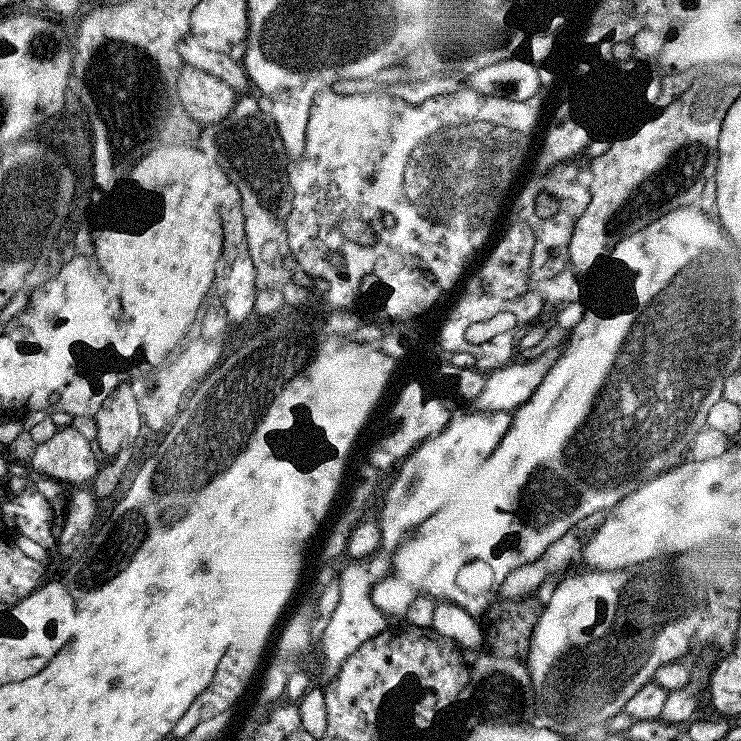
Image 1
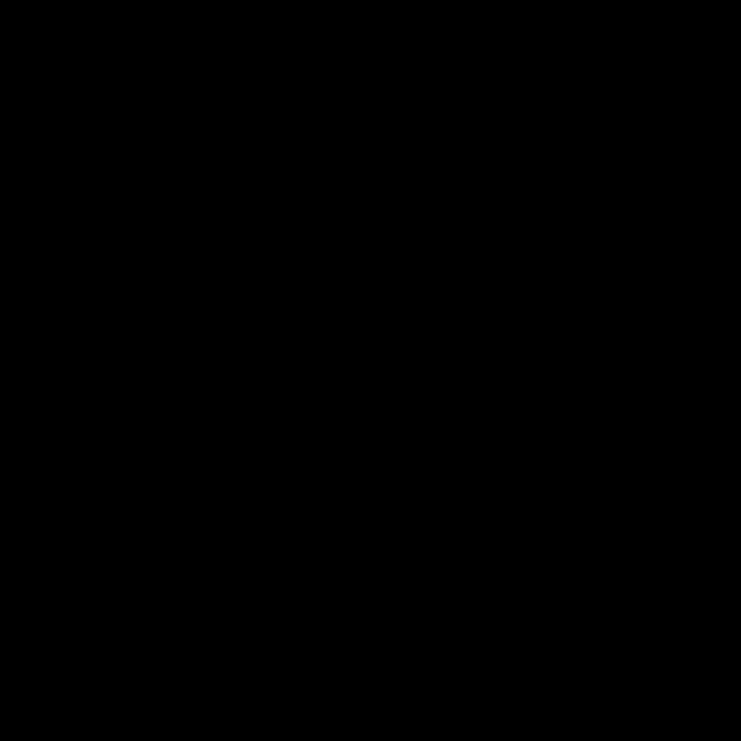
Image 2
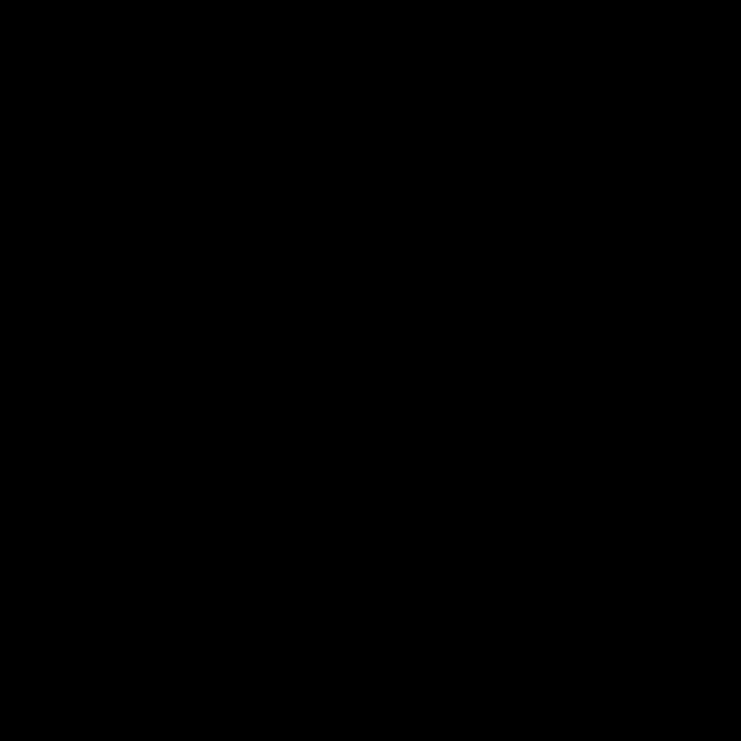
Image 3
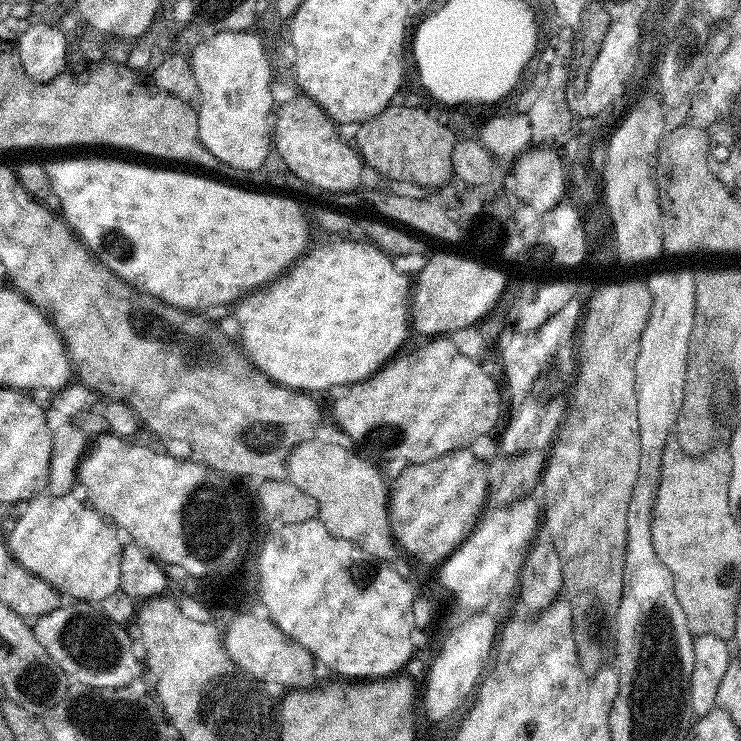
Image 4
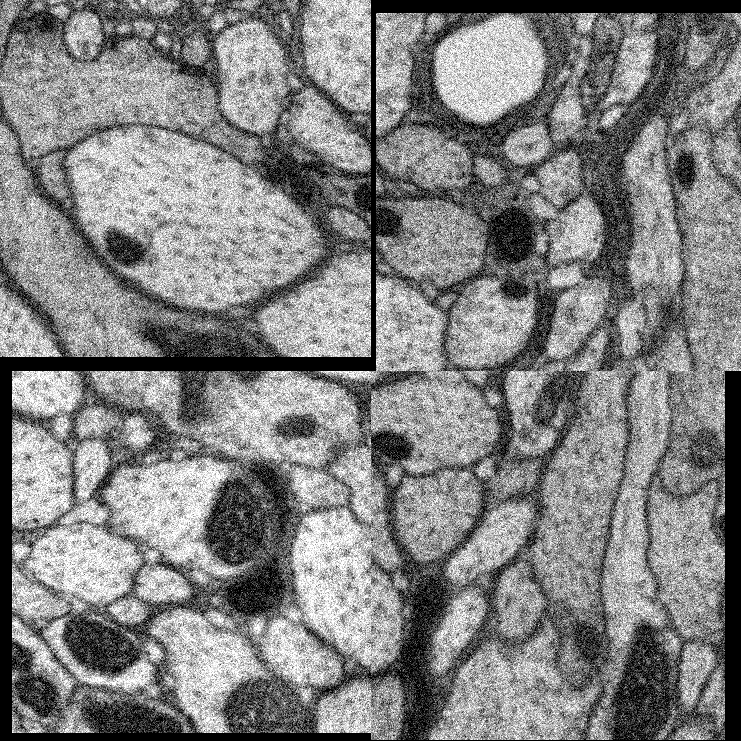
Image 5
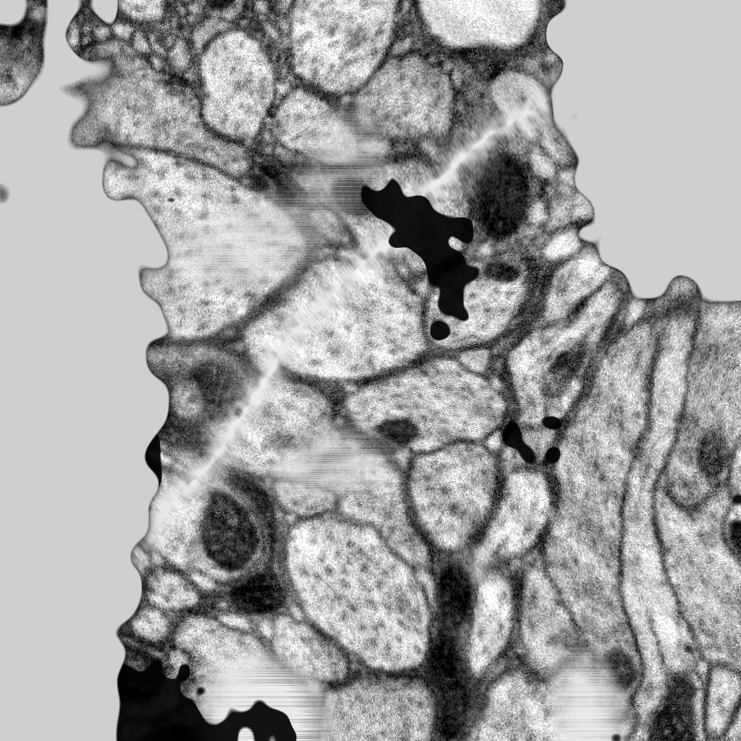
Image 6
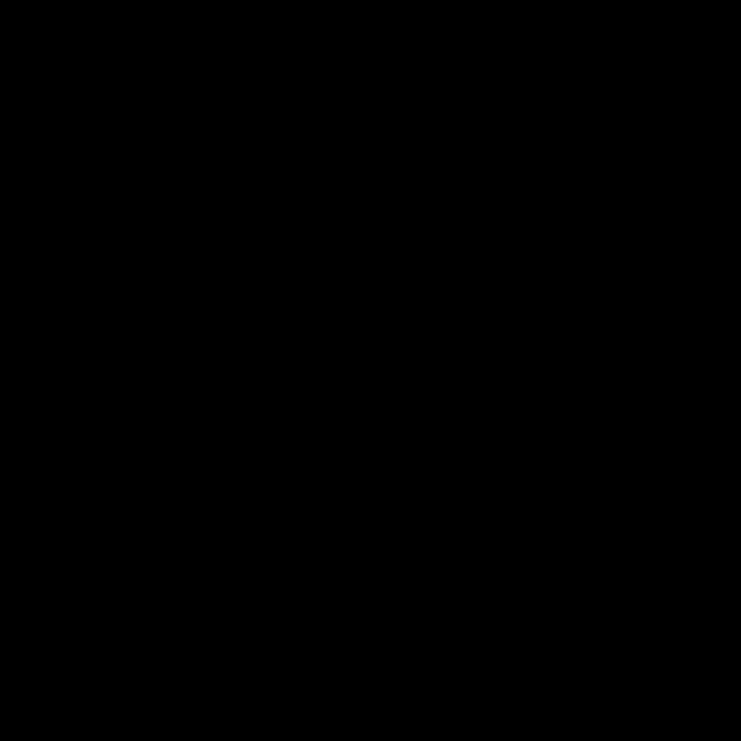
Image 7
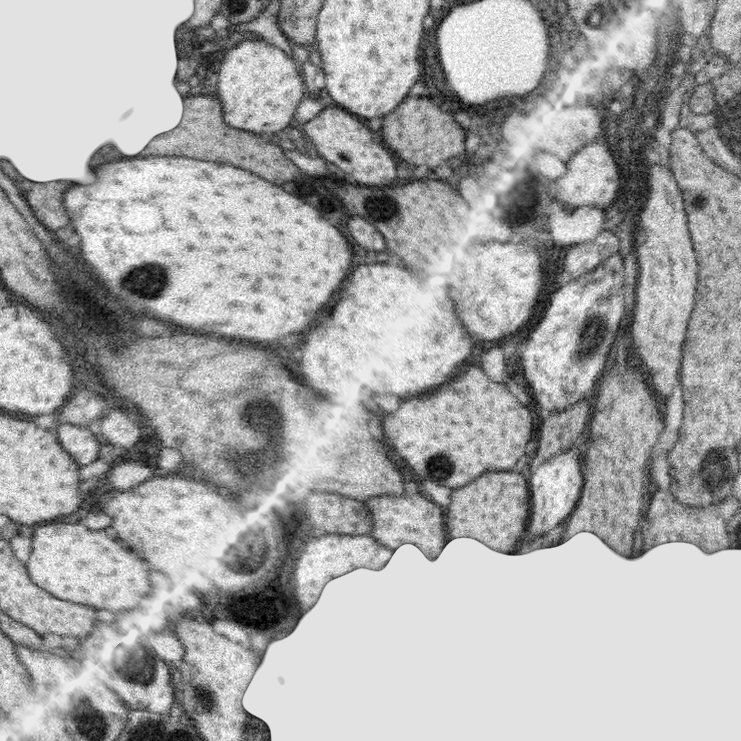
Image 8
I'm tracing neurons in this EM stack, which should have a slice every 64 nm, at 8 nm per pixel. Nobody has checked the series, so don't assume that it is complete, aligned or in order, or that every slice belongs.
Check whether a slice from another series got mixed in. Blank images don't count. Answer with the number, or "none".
1

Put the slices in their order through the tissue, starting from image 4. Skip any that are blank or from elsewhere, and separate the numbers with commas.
4, 5, 6, 8

